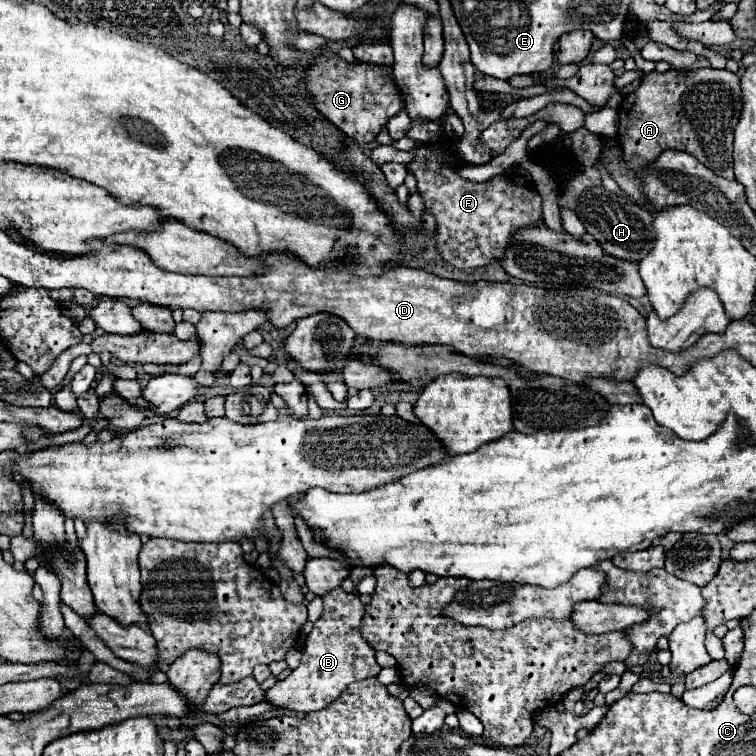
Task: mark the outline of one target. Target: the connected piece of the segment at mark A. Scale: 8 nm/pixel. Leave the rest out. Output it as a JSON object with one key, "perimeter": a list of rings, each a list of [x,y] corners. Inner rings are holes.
{"perimeter":[[[697,68],[691,72],[667,70],[667,72],[649,72],[641,78],[639,92],[631,92],[619,104],[618,139],[622,153],[629,164],[649,164],[665,148],[677,148],[693,154],[707,168],[713,168],[719,176],[733,178],[733,130],[741,114],[741,94],[739,94],[739,76],[729,70],[715,68]]]}

